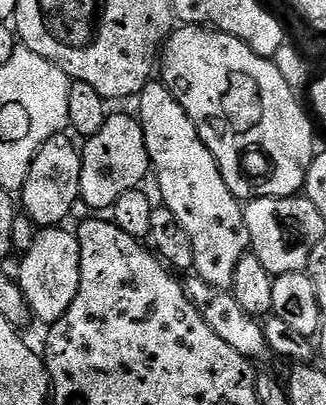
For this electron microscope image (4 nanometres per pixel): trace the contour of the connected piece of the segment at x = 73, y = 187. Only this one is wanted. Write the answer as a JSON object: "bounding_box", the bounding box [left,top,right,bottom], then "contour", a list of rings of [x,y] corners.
{"bounding_box":[19,134,81,229],"contour":[[[69,134],[47,138],[31,162],[27,182],[19,193],[19,204],[24,215],[30,216],[38,229],[64,225],[73,207],[81,200],[81,148],[76,142]]]}

